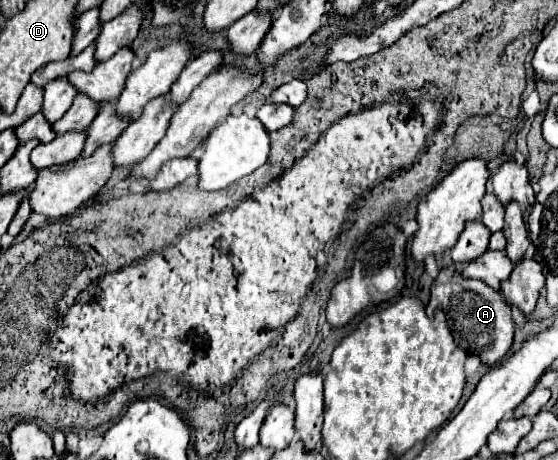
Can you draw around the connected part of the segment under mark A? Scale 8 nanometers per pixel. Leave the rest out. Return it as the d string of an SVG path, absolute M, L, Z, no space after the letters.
M452 266L442 268L432 286L432 298L426 308L428 316L434 316L436 308L442 308L446 312L448 326L456 344L468 354L478 356L482 364L496 366L510 354L514 342L514 322L510 306L504 302L504 296L490 288L486 282L464 280Z

